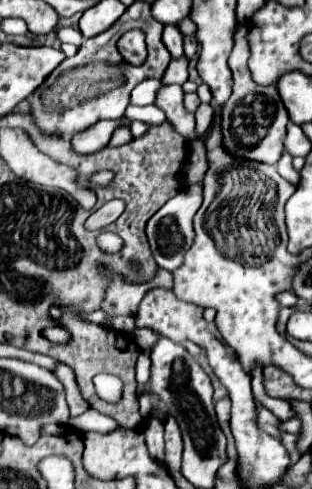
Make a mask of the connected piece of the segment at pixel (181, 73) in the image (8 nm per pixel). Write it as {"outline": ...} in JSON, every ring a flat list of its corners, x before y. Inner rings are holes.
{"outline":[[179,57,179,59,173,59,161,79,163,85,169,85,169,83,177,83,177,85,183,85,187,81,187,57]]}

